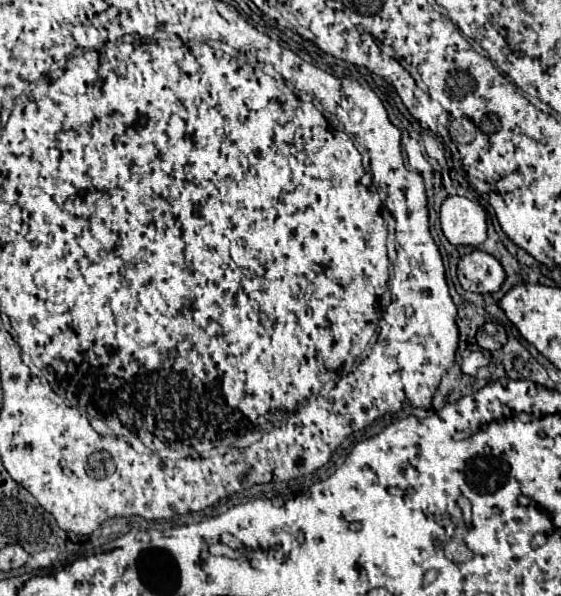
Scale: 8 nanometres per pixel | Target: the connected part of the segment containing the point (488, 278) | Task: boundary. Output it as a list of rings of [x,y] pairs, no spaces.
[[[483,251],[465,255],[457,265],[457,279],[465,291],[471,293],[493,293],[505,281],[501,263]]]

